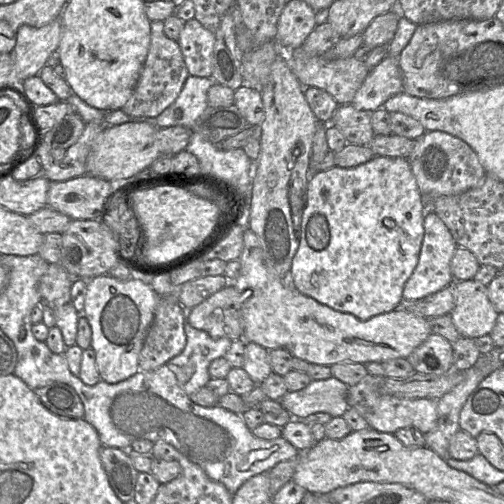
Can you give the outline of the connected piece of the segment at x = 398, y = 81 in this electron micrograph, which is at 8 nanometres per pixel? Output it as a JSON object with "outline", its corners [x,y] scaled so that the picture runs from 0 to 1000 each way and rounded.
{"outline":[[[768,109],[734,137],[696,206],[710,218],[742,220],[796,183],[800,163],[790,115]]]}

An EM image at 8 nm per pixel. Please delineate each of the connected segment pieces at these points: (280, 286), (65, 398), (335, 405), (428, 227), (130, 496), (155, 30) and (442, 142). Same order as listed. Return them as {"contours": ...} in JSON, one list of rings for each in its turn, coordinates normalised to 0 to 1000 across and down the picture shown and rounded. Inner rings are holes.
{"contours":[[[[486,448],[478,538],[456,565],[470,575],[498,575],[500,585],[478,609],[488,679],[504,679],[532,696],[567,692],[581,708],[615,722],[659,726],[671,720],[760,720],[808,710],[857,661],[849,633],[798,609],[716,637],[694,621],[667,617],[569,565],[571,552],[540,546],[522,514],[510,466]]],[[[109,758],[67,774],[83,802],[105,821],[163,831],[169,810],[153,778],[137,764]]],[[[669,750],[617,756],[603,772],[569,778],[554,796],[581,831],[605,833],[625,819],[679,827],[690,808],[690,766]]],[[[859,419],[841,429],[841,470],[829,522],[802,565],[800,599],[829,595],[897,565],[895,516],[909,486],[875,433]]],[[[202,883],[198,911],[232,986],[246,998],[266,992],[276,935],[264,921],[258,895]]],[[[302,42],[298,56],[300,79],[290,119],[260,192],[240,216],[262,232],[315,230],[349,198],[375,151],[351,81],[335,77],[325,67],[325,46]]],[[[843,260],[823,276],[808,315],[837,385],[909,387],[952,367],[964,349],[942,300],[923,280],[879,260]]]]}

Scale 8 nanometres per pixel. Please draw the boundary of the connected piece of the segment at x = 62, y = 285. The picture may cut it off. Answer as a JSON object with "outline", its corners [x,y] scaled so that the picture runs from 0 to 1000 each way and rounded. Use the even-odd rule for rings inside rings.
{"outline":[[[99,524],[93,540],[77,554],[77,581],[103,613],[111,649],[123,661],[133,688],[151,685],[157,619],[141,593],[145,552],[119,524]]]}

